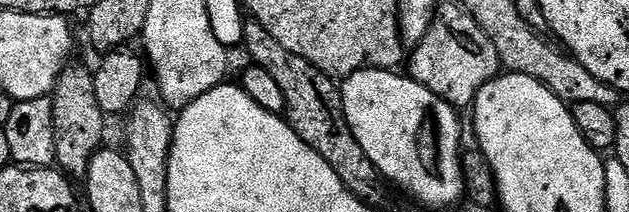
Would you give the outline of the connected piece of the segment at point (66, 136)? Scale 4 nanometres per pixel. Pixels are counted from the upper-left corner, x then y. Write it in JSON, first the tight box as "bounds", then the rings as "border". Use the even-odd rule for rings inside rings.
{"bounds":[52,63,106,179],"border":[[[72,63],[61,73],[60,78],[56,80],[56,87],[52,90],[52,106],[54,107],[54,139],[56,140],[56,165],[61,173],[69,178],[80,179],[87,178],[88,168],[92,162],[92,156],[105,144],[104,141],[104,121],[106,115],[98,107],[98,99],[94,95],[93,70],[87,69],[84,65]]]}

